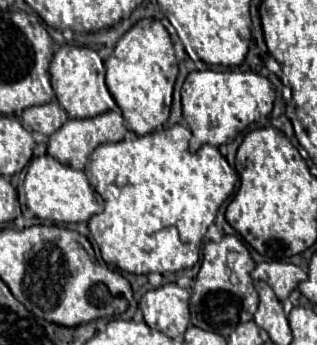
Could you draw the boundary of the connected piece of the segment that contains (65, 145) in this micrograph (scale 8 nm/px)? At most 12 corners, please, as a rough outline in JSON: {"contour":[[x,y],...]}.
{"contour":[[120,113],[70,119],[50,135],[48,155],[74,169],[98,145],[122,141]]}

